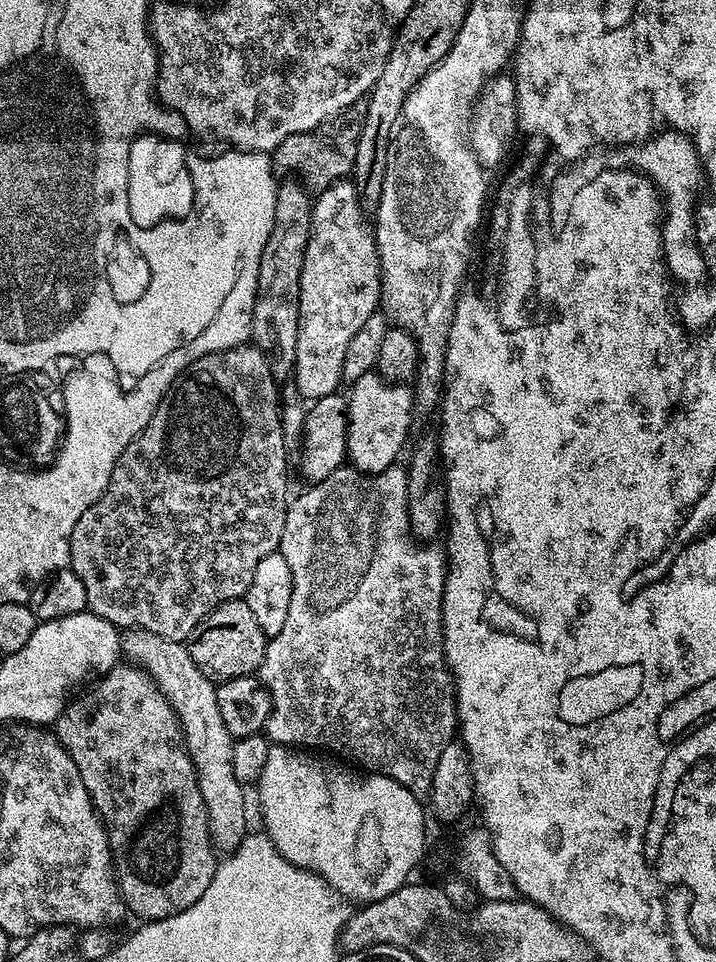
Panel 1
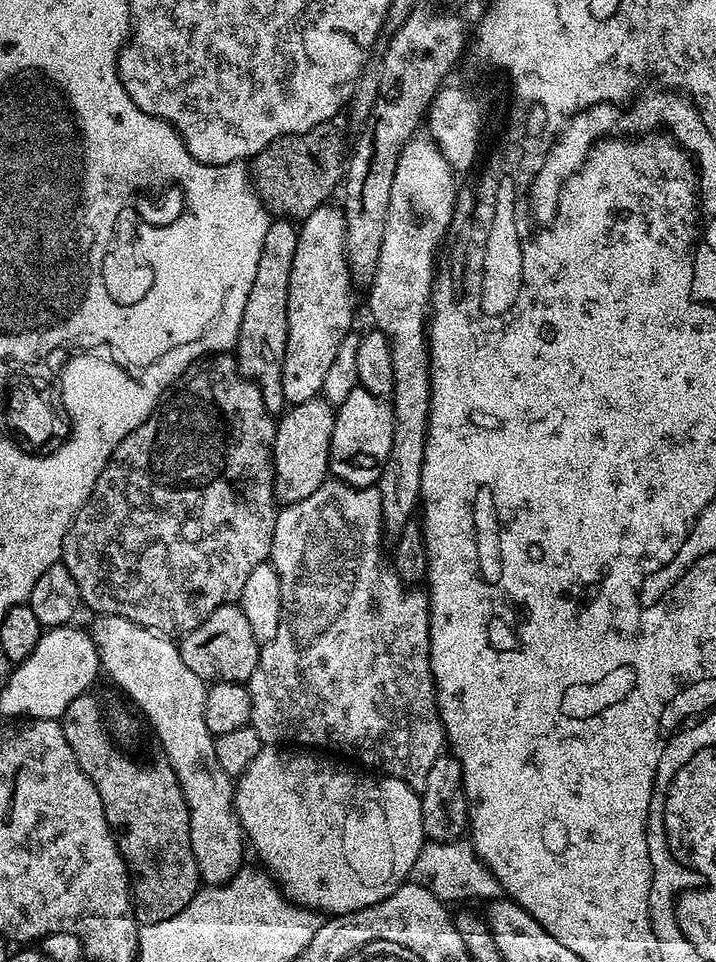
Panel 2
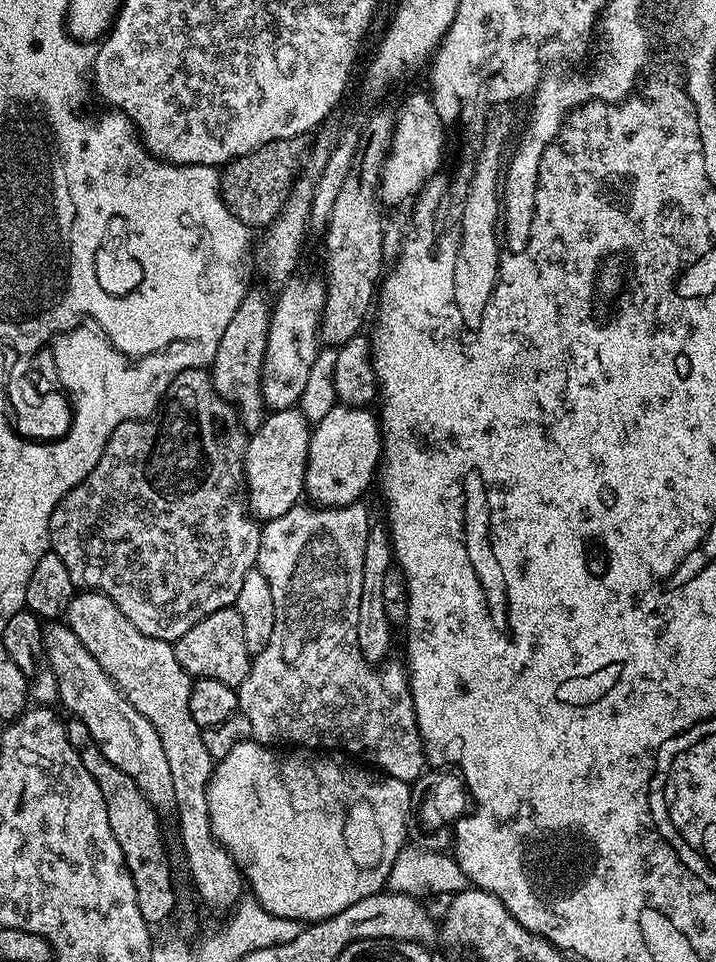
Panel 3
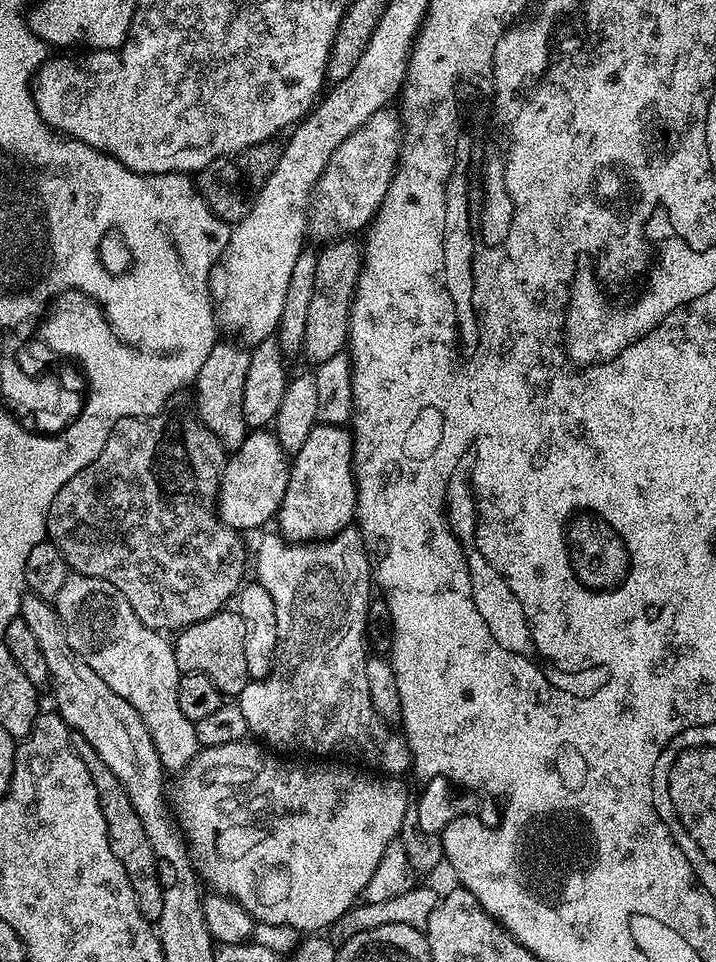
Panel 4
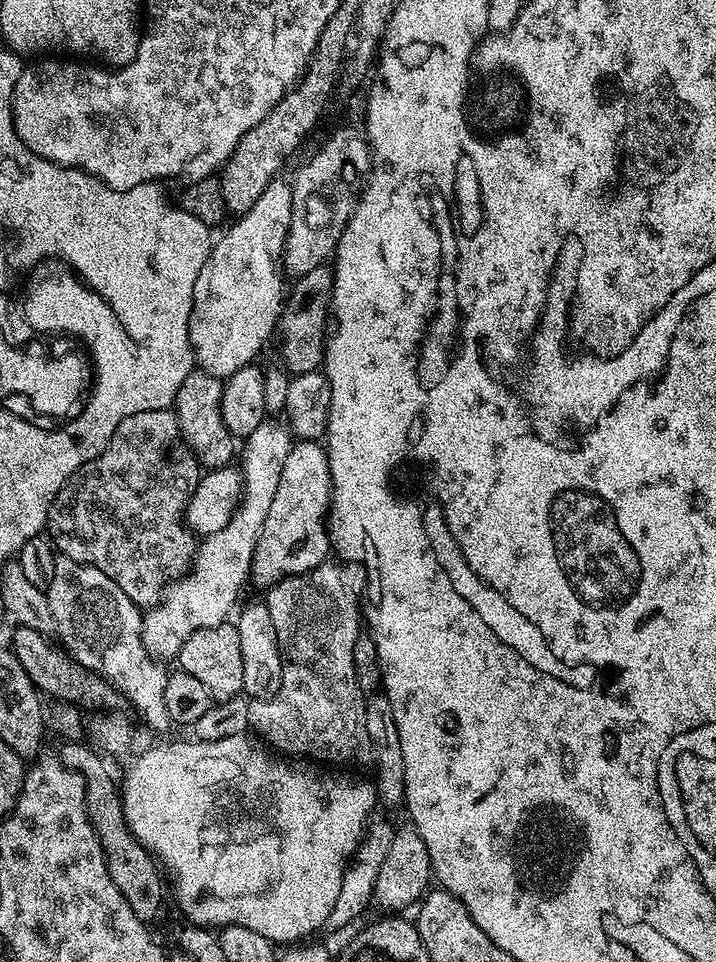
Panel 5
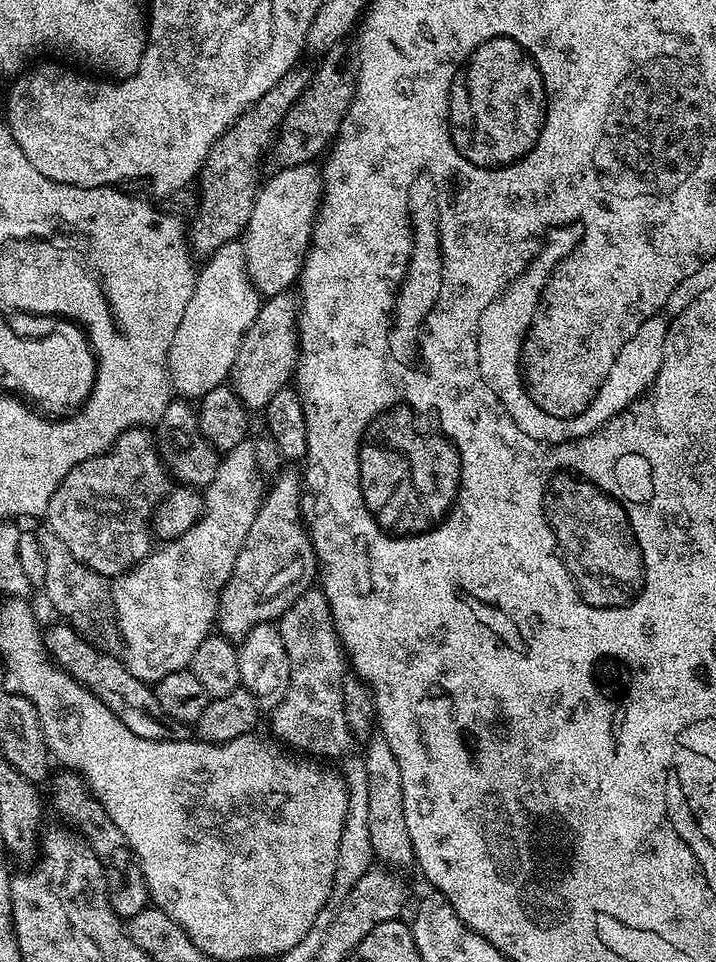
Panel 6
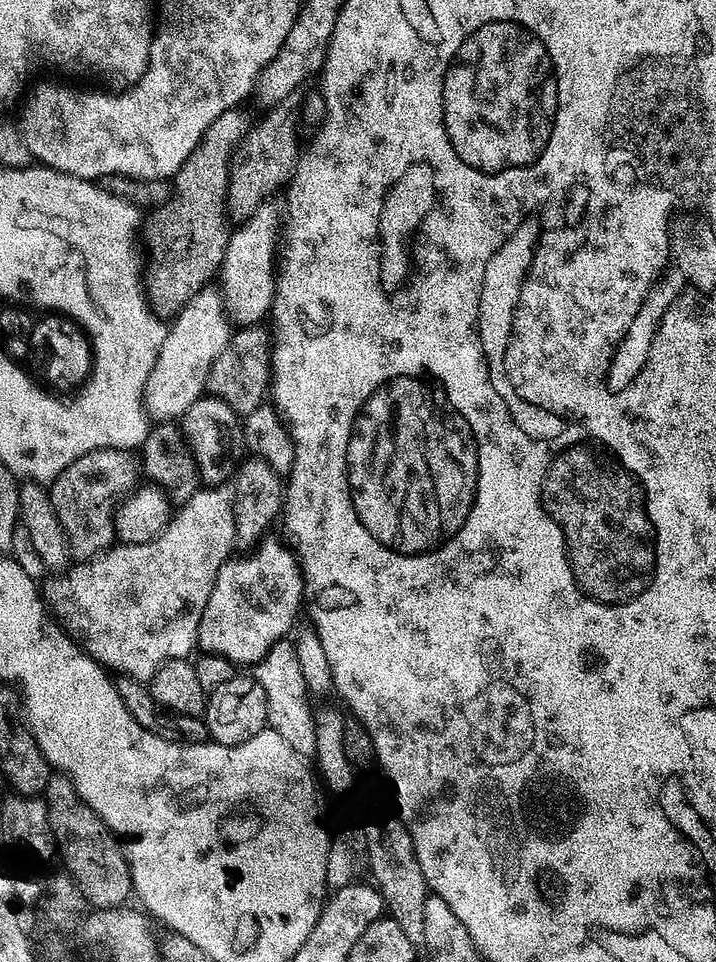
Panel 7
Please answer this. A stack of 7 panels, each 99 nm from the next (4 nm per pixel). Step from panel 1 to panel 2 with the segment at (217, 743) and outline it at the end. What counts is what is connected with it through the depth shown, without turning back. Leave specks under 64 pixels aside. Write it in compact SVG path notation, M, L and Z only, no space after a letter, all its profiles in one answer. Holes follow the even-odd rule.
M100 614L90 625L92 641L100 655L100 667L108 676L140 707L141 712L152 723L160 744L164 747L163 759L174 770L186 804L190 810L190 846L194 846L194 858L198 862L200 879L205 885L225 884L234 874L245 867L244 848L246 852L246 837L240 819L236 816L234 803L234 780L222 770L221 763L215 754L215 742L212 731L206 726L206 681L194 674L193 670L182 660L182 654L175 639L169 638L151 628L130 622L121 616Z

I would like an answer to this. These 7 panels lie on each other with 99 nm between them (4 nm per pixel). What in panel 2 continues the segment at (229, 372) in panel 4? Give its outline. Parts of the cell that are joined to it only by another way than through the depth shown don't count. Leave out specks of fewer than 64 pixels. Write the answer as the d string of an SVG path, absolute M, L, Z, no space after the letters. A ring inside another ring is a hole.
M276 218L269 223L266 242L262 242L262 258L258 258L258 271L254 274L254 286L250 286L250 298L246 298L246 310L242 310L234 349L237 370L260 387L262 402L274 418L286 408L280 381L280 361L284 358L288 337L286 302L290 290L290 266L294 266L294 250L298 246L297 231L297 225L287 218Z

